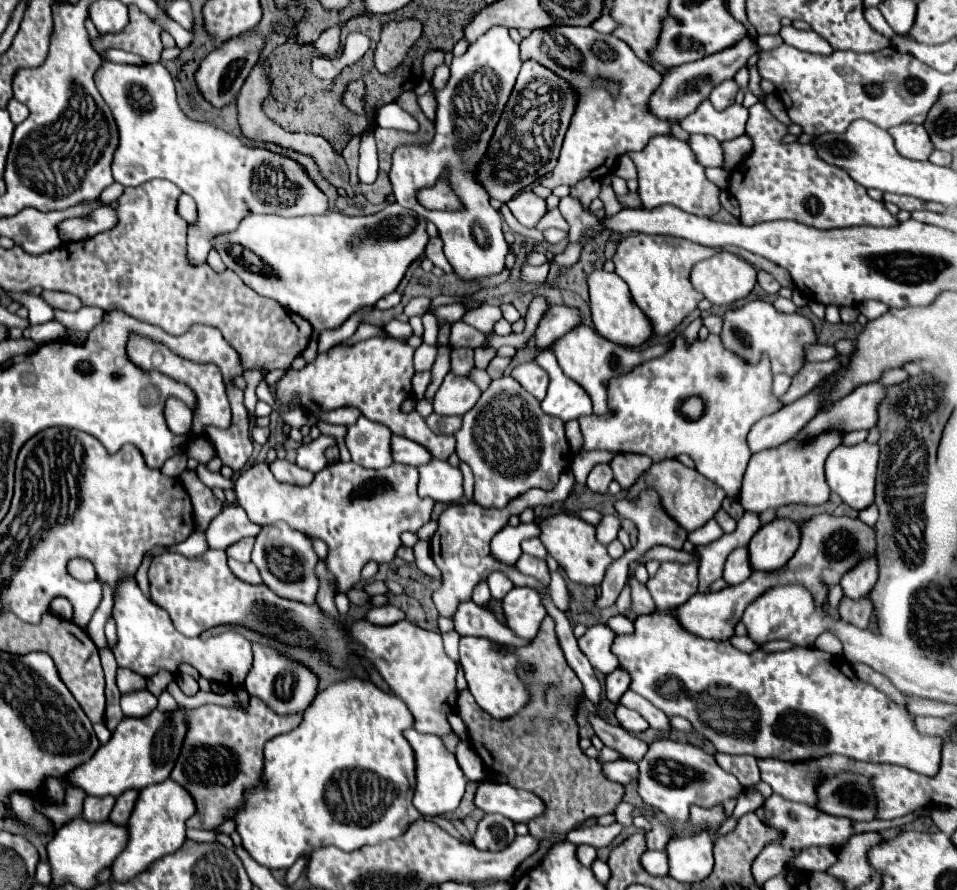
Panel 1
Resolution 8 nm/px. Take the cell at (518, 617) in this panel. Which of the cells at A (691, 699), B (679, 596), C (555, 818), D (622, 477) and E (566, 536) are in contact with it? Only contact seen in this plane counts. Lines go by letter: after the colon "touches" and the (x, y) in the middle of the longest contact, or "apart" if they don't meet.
A: apart
B: apart
C: touches (539, 627)
D: apart
E: apart

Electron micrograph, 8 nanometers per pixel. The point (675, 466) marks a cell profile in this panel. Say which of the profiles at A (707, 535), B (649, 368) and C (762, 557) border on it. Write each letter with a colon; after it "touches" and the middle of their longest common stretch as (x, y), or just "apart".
A: touches (701, 525)
B: touches (710, 480)
C: apart

